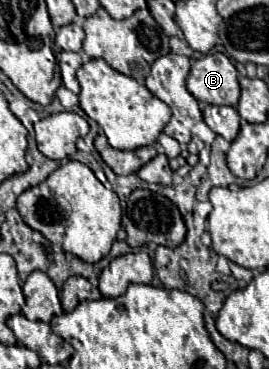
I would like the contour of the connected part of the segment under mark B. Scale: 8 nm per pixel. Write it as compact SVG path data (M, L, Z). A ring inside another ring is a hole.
M221 52L205 54L195 60L185 84L187 90L205 104L235 106L239 100L237 70Z

